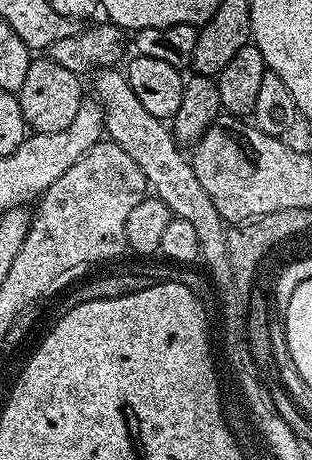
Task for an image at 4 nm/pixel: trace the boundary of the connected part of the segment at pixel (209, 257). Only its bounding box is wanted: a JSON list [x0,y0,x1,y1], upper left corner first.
[93,68,237,314]

